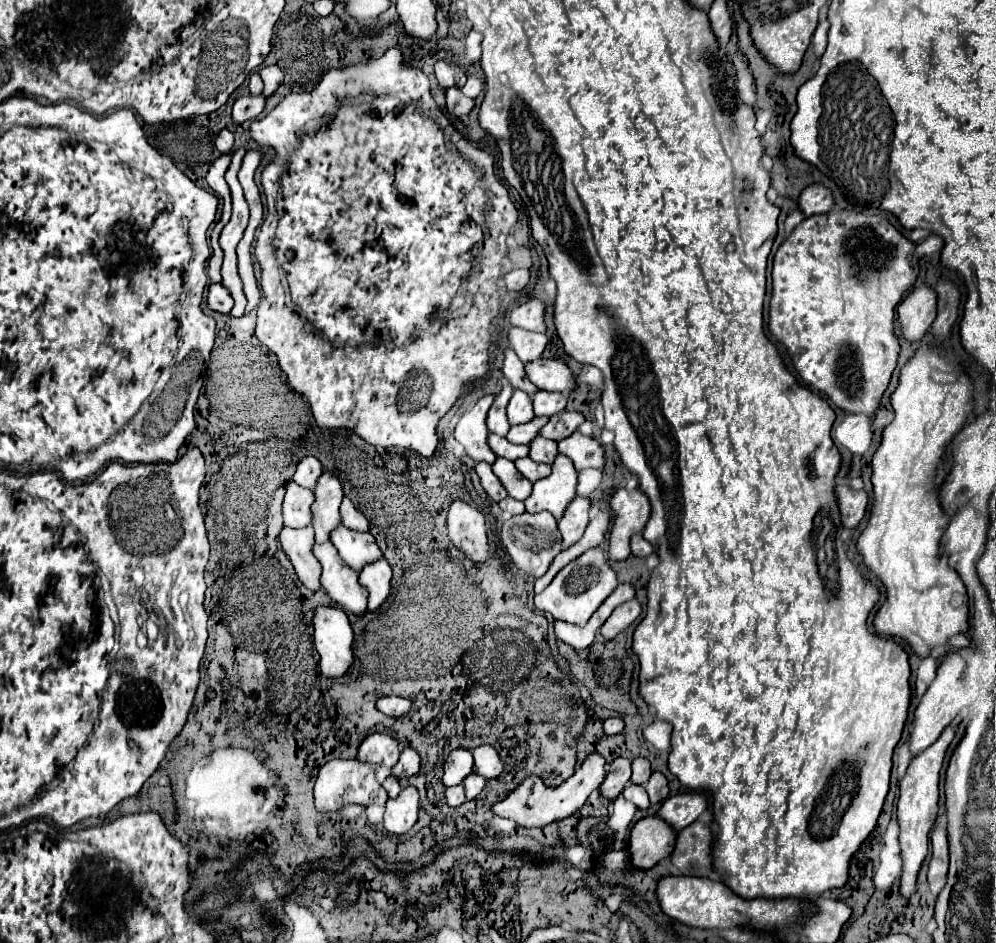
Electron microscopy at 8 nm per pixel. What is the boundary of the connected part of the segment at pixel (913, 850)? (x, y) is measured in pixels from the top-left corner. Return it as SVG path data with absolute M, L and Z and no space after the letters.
M947 726L943 734L937 738L935 744L925 748L917 754L905 776L899 780L899 800L897 800L897 824L899 824L899 844L901 844L901 858L903 858L903 872L899 892L903 898L909 898L917 892L917 872L929 852L929 832L933 828L937 816L937 800L939 800L939 770L943 766L943 758L947 746L955 736L955 726Z

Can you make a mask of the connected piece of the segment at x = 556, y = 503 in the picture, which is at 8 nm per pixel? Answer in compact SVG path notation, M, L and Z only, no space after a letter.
M557 454L553 462L551 476L533 484L531 496L525 500L527 512L547 510L557 520L563 516L567 504L575 498L575 484L577 484L577 470L567 456Z

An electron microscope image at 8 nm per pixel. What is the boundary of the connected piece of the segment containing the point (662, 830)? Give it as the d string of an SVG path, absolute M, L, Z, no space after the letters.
M645 816L637 820L627 836L629 860L633 868L653 868L661 858L667 858L675 844L675 830L671 830L661 818Z

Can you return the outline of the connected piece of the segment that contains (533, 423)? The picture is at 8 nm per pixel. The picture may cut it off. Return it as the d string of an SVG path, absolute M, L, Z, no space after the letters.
M533 418L527 424L511 426L511 430L507 432L505 438L511 440L513 444L529 444L539 434L539 428L545 424L547 424L547 418Z

